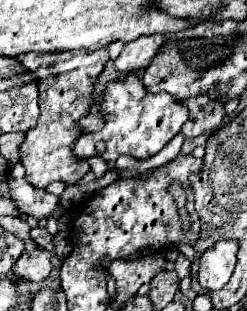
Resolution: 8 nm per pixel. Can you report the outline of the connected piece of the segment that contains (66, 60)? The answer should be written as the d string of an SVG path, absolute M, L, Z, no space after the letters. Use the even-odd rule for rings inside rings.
M102 47L91 53L85 50L44 54L30 52L22 54L20 59L40 79L40 119L36 127L26 131L26 141L20 147L20 163L26 167L26 177L34 187L48 187L52 181L74 185L90 171L90 165L72 153L72 147L82 135L78 121L88 115L88 109L94 103L94 83L108 61L108 49ZM53 69L58 69L58 75L52 75Z

